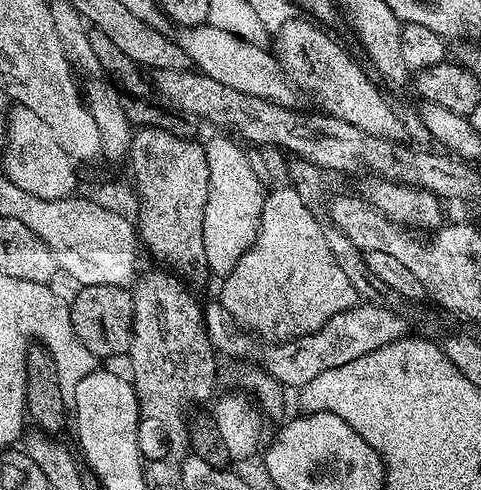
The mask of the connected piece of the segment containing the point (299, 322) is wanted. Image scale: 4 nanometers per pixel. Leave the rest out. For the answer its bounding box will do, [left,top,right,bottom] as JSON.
[219,186,359,342]

